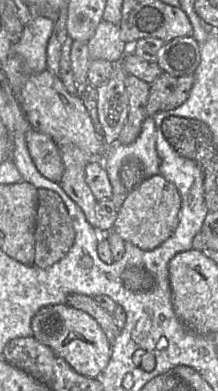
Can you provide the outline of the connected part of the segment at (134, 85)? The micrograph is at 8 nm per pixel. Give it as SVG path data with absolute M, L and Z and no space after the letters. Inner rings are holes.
M128 75L125 80L125 86L129 98L129 112L118 142L131 144L138 138L142 124L148 118L146 106L150 84L135 76Z

